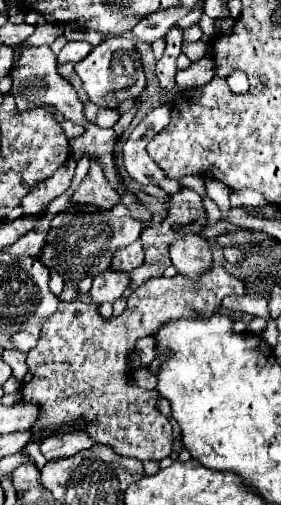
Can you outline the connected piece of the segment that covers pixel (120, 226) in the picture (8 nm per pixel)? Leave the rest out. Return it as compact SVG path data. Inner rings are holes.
M73 211L59 215L59 227L49 229L47 243L39 259L49 267L57 269L65 281L81 281L83 277L95 277L111 267L111 257L119 247L133 243L141 235L141 221L133 217L115 219L109 211Z

